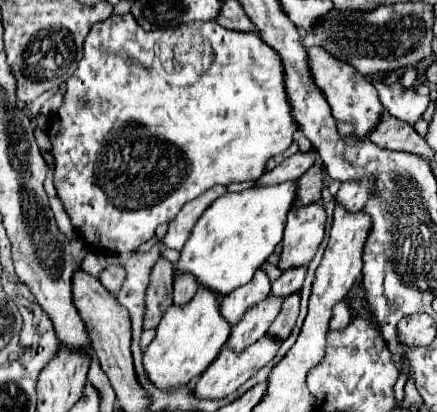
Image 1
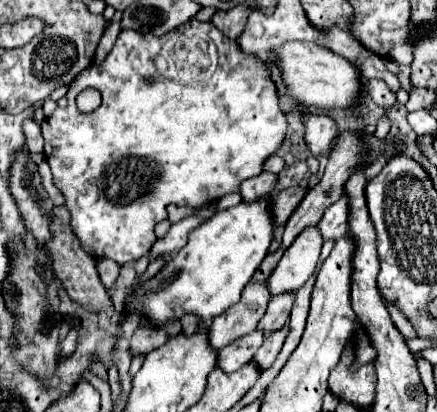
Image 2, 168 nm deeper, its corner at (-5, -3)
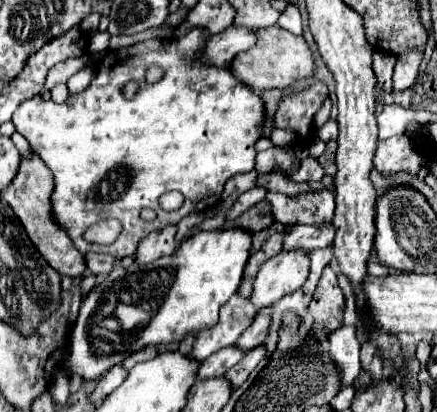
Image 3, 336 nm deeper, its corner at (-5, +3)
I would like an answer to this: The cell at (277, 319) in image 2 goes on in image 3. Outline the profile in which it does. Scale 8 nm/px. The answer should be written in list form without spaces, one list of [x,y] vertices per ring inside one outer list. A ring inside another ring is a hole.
[[[267,306],[267,308],[263,308],[263,310],[257,312],[255,322],[239,336],[237,346],[241,350],[247,352],[247,350],[251,350],[255,346],[261,346],[265,342],[265,338],[269,334],[269,328],[271,328],[271,314],[273,314],[273,308],[271,306]]]

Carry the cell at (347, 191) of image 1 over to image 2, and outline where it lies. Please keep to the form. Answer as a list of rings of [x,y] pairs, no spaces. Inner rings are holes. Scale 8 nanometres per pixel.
[[[343,196],[339,202],[335,202],[325,210],[323,218],[317,222],[317,230],[323,236],[323,240],[335,242],[343,234],[347,234],[347,212],[349,212],[347,196]]]

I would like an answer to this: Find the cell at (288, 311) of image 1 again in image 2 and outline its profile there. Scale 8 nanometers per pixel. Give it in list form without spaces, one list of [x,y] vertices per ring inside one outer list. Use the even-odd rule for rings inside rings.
[[[289,326],[281,328],[279,332],[273,332],[273,334],[269,334],[269,336],[265,338],[265,342],[263,342],[261,348],[255,352],[255,358],[253,358],[253,364],[255,364],[259,370],[265,370],[265,368],[269,368],[269,366],[275,362],[281,346],[283,346],[283,342],[285,342],[287,332],[289,332]]]

